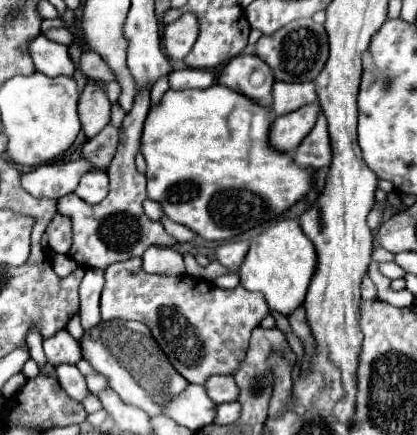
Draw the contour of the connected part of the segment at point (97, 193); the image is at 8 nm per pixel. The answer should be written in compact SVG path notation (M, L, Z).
M87 172L81 176L75 194L89 204L97 204L107 196L107 190L109 190L109 178L105 172Z

